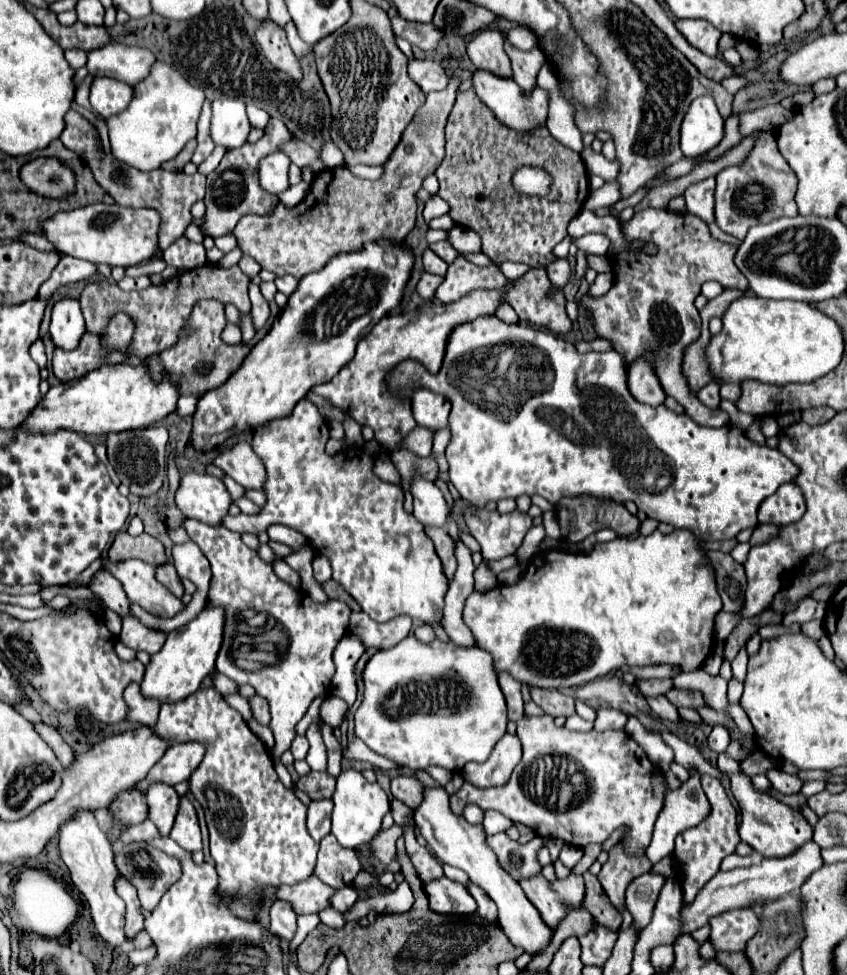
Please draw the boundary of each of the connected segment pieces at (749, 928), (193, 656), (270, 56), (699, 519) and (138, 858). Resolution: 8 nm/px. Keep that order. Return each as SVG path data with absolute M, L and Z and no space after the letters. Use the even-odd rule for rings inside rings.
M731 910L711 920L711 944L715 952L741 952L755 934L757 916L753 910Z
M205 606L197 614L197 618L173 630L167 636L165 646L151 656L151 662L145 670L145 678L141 682L143 696L157 698L165 704L173 704L197 692L203 678L207 678L215 670L215 658L223 642L223 628L225 628L225 608Z
M269 18L263 20L259 24L259 28L255 30L255 44L261 48L263 56L271 62L273 68L285 72L295 82L303 78L299 60L295 58L293 50L289 48L287 34L279 24L275 24Z
M483 316L479 320L473 320L471 324L463 324L463 326L455 328L455 332L451 334L451 340L447 344L447 356L443 360L443 368L439 370L439 374L429 374L419 362L407 360L407 362L401 362L387 376L387 380L393 390L399 390L401 394L407 394L407 396L411 396L415 388L431 388L433 392L445 394L451 400L453 408L451 408L451 416L449 416L449 428L451 428L453 438L447 446L449 478L451 478L453 486L457 488L457 492L461 494L461 498L477 508L483 508L489 500L517 498L521 494L529 494L529 496L539 494L545 500L549 500L551 504L557 504L563 496L593 494L599 498L611 498L621 504L627 500L633 500L639 506L639 510L647 514L647 518L653 518L657 522L667 522L673 528L687 528L703 540L727 540L727 538L737 536L745 528L757 526L759 504L767 496L771 496L781 484L791 482L799 474L799 468L795 468L793 462L787 460L787 456L783 456L779 450L769 448L765 444L761 446L761 444L751 442L745 436L745 432L733 424L727 424L721 428L707 428L707 426L693 422L687 414L675 414L675 412L667 410L665 406L651 408L651 406L635 402L635 398L629 396L629 390L627 390L627 370L623 368L623 356L619 356L615 350L579 354L573 344L557 338L553 332L535 330L535 328L523 326L523 324L511 326L511 324L501 322L497 316L493 316L493 318ZM501 360L507 362L507 368L501 368Z
M131 842L125 846L117 846L115 848L115 866L119 870L119 876L129 880L137 888L141 906L143 906L143 910L149 910L149 912L159 904L159 900L167 892L167 888L175 880L179 880L179 876L183 874L179 860L167 856L165 852L161 852L155 846L149 846L145 842Z

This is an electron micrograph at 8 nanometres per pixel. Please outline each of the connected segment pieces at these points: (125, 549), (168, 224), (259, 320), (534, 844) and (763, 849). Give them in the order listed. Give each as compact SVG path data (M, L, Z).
M123 530L115 536L115 542L109 548L109 560L111 560L111 564L119 564L129 558L143 560L151 566L161 566L161 564L165 564L163 544L145 532L139 536L129 536Z
M71 110L67 112L67 128L63 130L61 142L73 150L93 172L95 182L113 196L113 200L119 206L125 208L153 208L161 216L161 226L159 226L159 248L167 250L179 236L183 236L185 228L191 224L191 206L197 200L203 200L205 196L205 176L203 174L193 174L187 176L183 172L169 172L163 168L157 168L153 172L141 172L133 166L123 166L113 154L107 154L103 150L103 144L99 140L97 128L83 118L79 112Z
M251 282L251 288L249 288L249 296L251 296L251 304L253 304L253 308L251 308L253 328L255 328L255 332L259 332L259 330L267 324L271 310L269 310L269 304L267 304L267 300L263 298L259 286L253 284L253 282Z
M505 832L489 836L487 844L493 848L493 852L499 858L499 864L515 878L523 878L523 876L535 876L541 872L541 864L537 862L537 850L541 848L541 838L535 836L529 844L521 846L519 842L511 840Z
M729 774L729 778L731 778L733 796L741 808L741 826L739 826L741 842L749 844L765 858L783 858L813 838L813 826L797 810L757 790L751 778L745 774Z

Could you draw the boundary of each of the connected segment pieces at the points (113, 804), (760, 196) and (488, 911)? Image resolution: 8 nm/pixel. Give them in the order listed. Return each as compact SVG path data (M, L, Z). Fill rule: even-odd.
M131 788L125 790L125 792L121 792L121 794L117 794L117 796L109 802L107 810L109 810L109 812L113 814L113 818L115 818L113 828L111 828L111 832L107 834L109 842L115 842L125 828L129 828L129 826L133 826L133 824L141 824L141 822L145 822L147 816L149 816L149 814L147 814L145 796L143 796L139 790L131 790Z
M757 132L755 134L755 146L739 166L729 166L723 172L717 174L717 190L715 190L715 224L743 240L751 226L761 222L771 222L781 216L797 216L797 204L795 204L795 172L791 172L791 166L783 160L775 136L769 132Z
M469 884L467 890L469 890L469 894L475 898L475 902L477 902L477 914L481 914L481 916L487 918L487 920L495 920L495 922L497 922L495 902L493 902L483 890L479 890L475 884Z

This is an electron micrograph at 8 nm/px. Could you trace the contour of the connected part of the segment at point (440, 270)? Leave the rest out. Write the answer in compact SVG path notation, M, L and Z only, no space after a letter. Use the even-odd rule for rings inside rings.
M425 250L425 254L423 254L423 266L425 266L425 272L429 272L429 274L445 276L445 272L447 272L447 264L439 256L435 256L431 250Z

